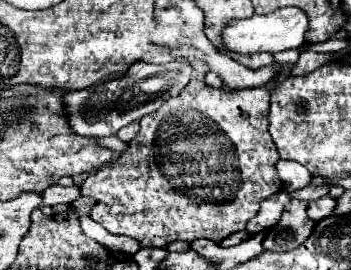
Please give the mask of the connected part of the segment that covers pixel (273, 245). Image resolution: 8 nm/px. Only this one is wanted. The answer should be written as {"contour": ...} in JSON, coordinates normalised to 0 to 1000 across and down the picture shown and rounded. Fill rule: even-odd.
{"contour":[[[823,744],[783,841],[749,885],[749,915],[766,930],[829,930],[852,915],[892,856],[892,819],[875,804],[875,752]]]}

